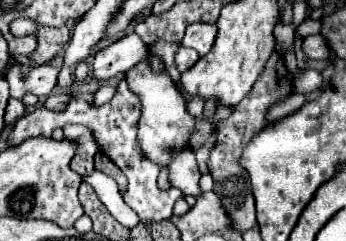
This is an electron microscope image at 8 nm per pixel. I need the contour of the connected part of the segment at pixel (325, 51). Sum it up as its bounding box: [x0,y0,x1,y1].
[302,34,330,60]

